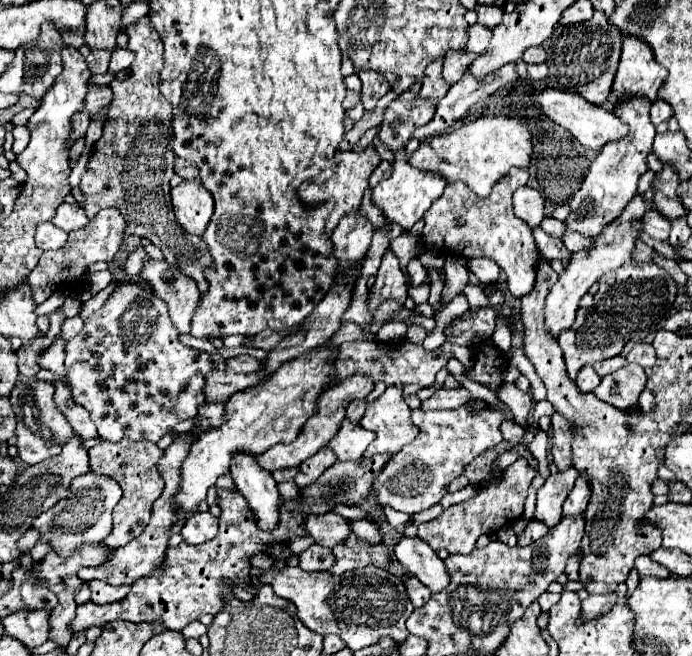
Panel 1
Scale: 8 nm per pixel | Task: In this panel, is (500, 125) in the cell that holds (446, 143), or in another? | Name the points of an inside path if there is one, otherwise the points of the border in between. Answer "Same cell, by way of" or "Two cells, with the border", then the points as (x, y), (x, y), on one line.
Same cell, by way of (473, 140)

